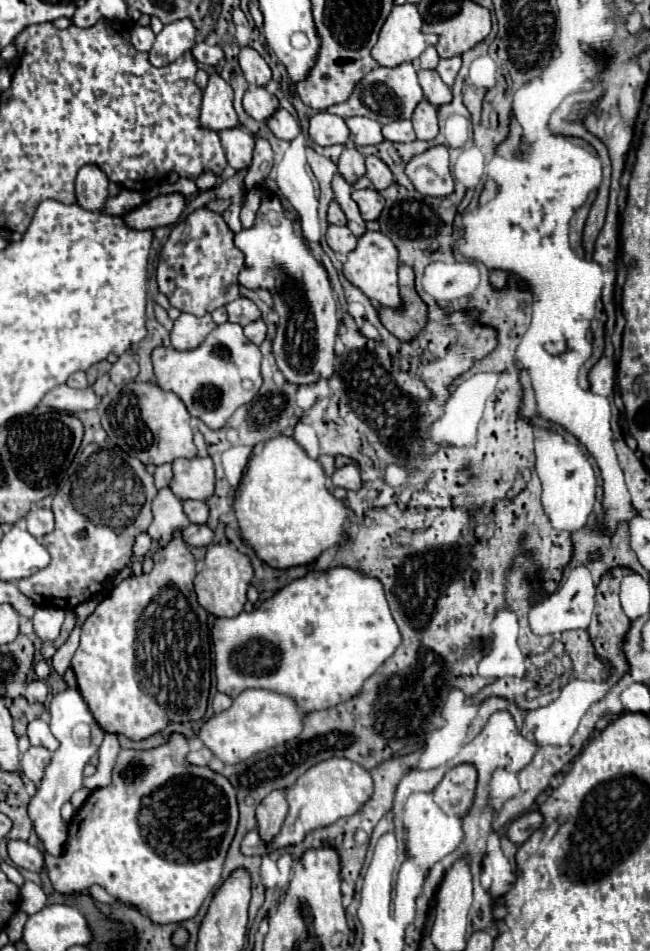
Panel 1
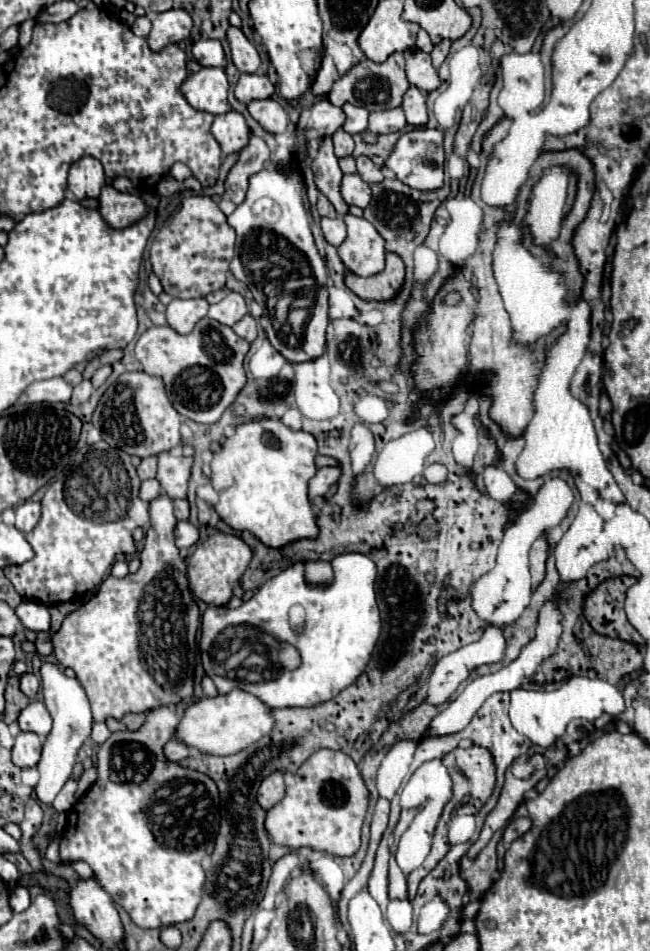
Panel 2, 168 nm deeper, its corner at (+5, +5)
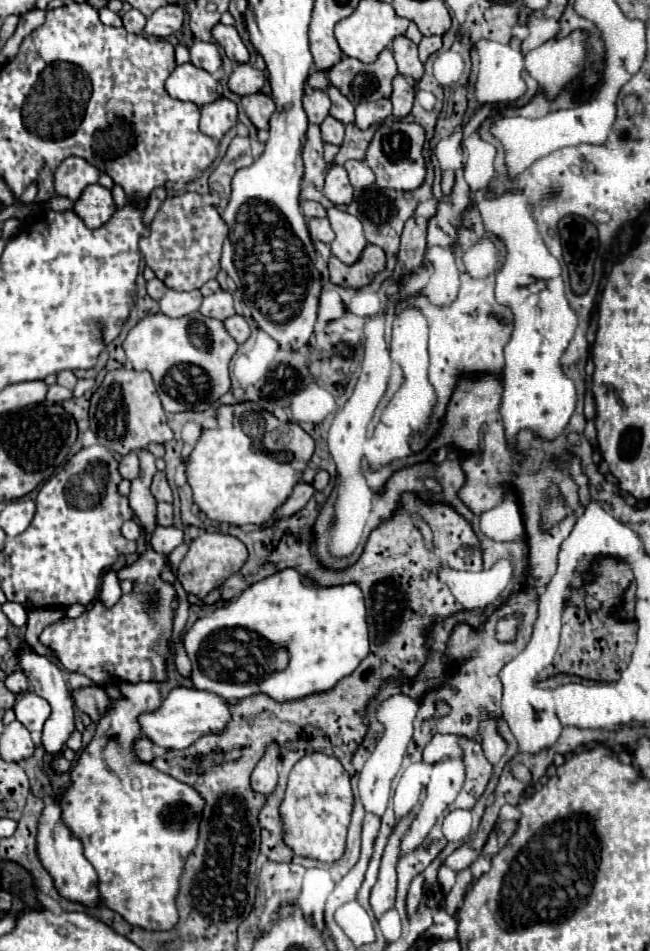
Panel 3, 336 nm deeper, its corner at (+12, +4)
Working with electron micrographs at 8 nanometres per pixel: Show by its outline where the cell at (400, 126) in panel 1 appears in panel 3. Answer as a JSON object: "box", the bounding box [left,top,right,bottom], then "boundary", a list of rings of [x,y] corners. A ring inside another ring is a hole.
{"box":[354,98,392,130],"boundary":[[[388,98],[376,100],[376,102],[360,102],[356,106],[356,118],[354,124],[360,130],[368,130],[372,124],[384,122],[392,114],[392,104]]]}

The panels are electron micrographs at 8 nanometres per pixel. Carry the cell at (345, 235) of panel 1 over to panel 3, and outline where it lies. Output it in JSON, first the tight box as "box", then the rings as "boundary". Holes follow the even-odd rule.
{"box":[308,218,334,244],"boundary":[[[310,218],[308,228],[310,228],[310,236],[314,240],[320,240],[324,244],[330,244],[334,240],[334,232],[332,232],[328,218]]]}

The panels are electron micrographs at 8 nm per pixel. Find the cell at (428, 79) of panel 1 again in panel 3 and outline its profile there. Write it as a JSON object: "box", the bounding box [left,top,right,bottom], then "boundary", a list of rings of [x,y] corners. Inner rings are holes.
{"box":[392,36,424,80],"boundary":[[[396,36],[392,40],[392,52],[394,52],[394,60],[398,64],[398,72],[402,76],[406,76],[408,80],[420,80],[424,74],[424,66],[418,60],[418,46],[408,40],[406,36]]]}

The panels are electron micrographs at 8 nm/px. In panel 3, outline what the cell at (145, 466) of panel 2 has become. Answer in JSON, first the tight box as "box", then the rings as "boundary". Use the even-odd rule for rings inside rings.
{"box":[118,452,140,480],"boundary":[[[130,452],[130,454],[126,454],[126,456],[120,460],[118,472],[120,472],[122,478],[134,480],[134,478],[138,476],[138,470],[140,470],[140,464],[138,464],[138,454],[136,454],[136,452]]]}

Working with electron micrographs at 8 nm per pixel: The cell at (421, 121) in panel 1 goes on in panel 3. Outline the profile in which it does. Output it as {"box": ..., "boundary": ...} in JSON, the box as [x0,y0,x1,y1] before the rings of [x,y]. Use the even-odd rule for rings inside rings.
{"box":[390,74,414,118],"boundary":[[[398,74],[392,80],[390,100],[394,104],[394,116],[396,118],[408,116],[410,110],[412,110],[412,102],[414,102],[414,84],[412,84],[412,80],[408,80],[402,74]]]}

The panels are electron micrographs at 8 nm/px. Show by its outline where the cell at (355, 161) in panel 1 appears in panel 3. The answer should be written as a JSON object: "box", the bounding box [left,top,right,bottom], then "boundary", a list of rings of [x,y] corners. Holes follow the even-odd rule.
{"box":[320,116,344,146],"boundary":[[[328,116],[322,124],[320,124],[320,132],[322,132],[322,140],[340,146],[344,140],[344,124],[332,116]]]}

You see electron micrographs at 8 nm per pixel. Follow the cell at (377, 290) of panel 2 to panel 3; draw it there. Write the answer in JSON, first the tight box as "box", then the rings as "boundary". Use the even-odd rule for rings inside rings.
{"box":[328,244,386,288],"boundary":[[[368,244],[354,264],[344,264],[336,256],[330,256],[328,260],[330,266],[330,280],[338,286],[350,286],[350,288],[360,288],[366,286],[376,272],[384,270],[386,258],[384,250],[380,246]]]}

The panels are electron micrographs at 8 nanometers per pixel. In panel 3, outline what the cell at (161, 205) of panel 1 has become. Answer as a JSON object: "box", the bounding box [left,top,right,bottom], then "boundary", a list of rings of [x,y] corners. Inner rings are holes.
{"box":[72,184,116,228],"boundary":[[[92,184],[84,188],[80,198],[74,202],[72,210],[82,218],[82,222],[88,228],[100,228],[110,220],[112,212],[116,210],[116,204],[108,188],[100,184]]]}

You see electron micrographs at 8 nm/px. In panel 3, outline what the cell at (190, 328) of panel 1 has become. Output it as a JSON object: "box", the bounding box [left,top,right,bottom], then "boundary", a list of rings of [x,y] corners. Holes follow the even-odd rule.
{"box":[160,290,202,318],"boundary":[[[168,290],[160,300],[160,312],[172,318],[180,318],[190,312],[196,312],[200,308],[200,300],[202,300],[200,290],[190,290],[190,292]]]}

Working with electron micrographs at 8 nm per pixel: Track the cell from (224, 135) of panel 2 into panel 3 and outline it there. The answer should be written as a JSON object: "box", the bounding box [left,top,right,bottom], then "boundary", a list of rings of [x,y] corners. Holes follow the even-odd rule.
{"box":[200,98,236,140],"boundary":[[[218,98],[212,104],[204,104],[200,110],[200,130],[214,140],[222,140],[222,136],[236,124],[236,104],[228,98]]]}

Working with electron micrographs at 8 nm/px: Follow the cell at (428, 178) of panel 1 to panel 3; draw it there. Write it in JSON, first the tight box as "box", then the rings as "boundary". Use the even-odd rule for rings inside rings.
{"box":[364,120,426,190],"boundary":[[[400,120],[382,122],[376,128],[374,138],[364,158],[364,162],[376,174],[376,184],[380,188],[392,188],[392,190],[416,190],[424,182],[424,176],[426,176],[424,158],[422,158],[424,140],[426,140],[424,128],[420,124],[408,124]]]}

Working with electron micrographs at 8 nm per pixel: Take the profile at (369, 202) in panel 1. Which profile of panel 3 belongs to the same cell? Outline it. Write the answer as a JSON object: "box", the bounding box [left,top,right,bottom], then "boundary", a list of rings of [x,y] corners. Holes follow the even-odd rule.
{"box":[322,164,354,206],"boundary":[[[334,164],[334,166],[328,170],[326,178],[324,178],[322,194],[324,194],[332,204],[336,204],[336,206],[346,206],[346,204],[352,202],[352,196],[354,196],[352,192],[354,192],[354,188],[352,188],[352,184],[348,182],[346,170],[344,170],[342,166]]]}

